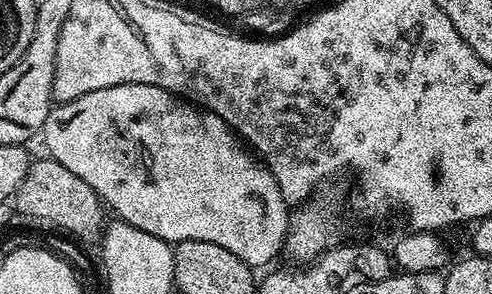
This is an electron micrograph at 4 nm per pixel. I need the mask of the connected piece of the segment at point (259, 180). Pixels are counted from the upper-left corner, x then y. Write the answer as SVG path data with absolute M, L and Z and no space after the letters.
M120 84L103 90L91 90L91 94L83 94L77 100L67 100L58 103L49 109L43 137L45 136L45 148L52 159L59 162L59 166L67 166L71 174L83 178L91 190L95 190L101 197L104 207L110 213L113 212L118 221L125 221L139 230L148 234L157 235L158 238L168 242L179 240L198 240L199 242L215 242L215 246L223 246L223 250L231 250L235 258L239 258L245 264L258 266L257 264L269 264L278 255L282 255L285 246L285 235L289 233L290 205L285 203L281 188L276 178L270 174L264 163L242 141L236 132L229 127L223 118L219 118L213 112L207 112L204 108L172 93L163 90L159 86L150 84Z

